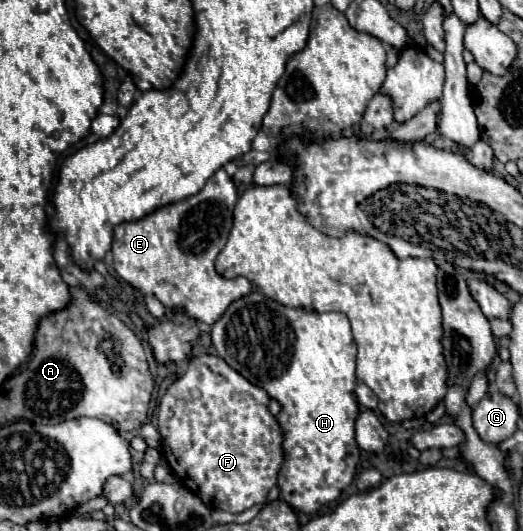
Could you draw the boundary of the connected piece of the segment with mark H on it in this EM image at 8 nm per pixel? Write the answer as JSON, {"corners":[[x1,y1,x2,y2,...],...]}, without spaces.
{"corners":[[253,291,231,303,223,317,213,325,211,339,219,357,229,367,253,385,265,389,269,397,277,399,281,405,277,415,277,423,283,433,283,465,277,477,281,497,295,511,307,515,315,515,319,513,319,507,337,501,351,485,359,467,359,445,355,441,355,419,359,415,359,403,355,399,357,345,349,319,343,313,291,309,259,291]]}

